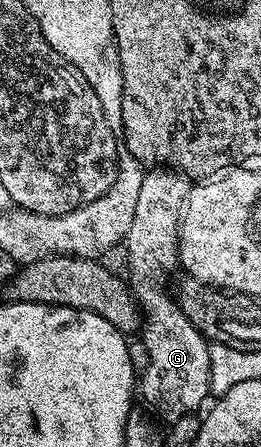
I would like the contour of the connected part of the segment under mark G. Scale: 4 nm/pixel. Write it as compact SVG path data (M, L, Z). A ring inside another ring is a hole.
M168 167L150 168L143 187L139 187L135 219L123 242L123 250L129 256L127 280L143 314L145 353L150 361L145 374L139 377L139 397L158 418L166 417L169 423L196 414L197 408L211 397L210 342L190 323L187 315L183 315L171 292L171 281L169 285L169 276L179 269L177 240L190 188L190 178L185 174Z

